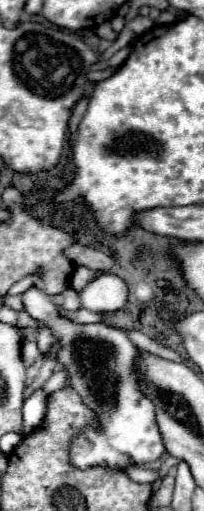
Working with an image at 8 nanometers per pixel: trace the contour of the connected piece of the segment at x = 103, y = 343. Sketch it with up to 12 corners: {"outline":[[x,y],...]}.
{"outline":[[37,287],[25,311],[97,417],[77,469],[155,463],[167,449],[129,331],[75,323]]}

